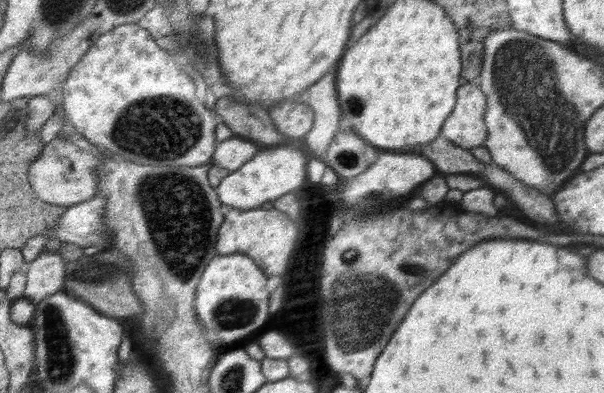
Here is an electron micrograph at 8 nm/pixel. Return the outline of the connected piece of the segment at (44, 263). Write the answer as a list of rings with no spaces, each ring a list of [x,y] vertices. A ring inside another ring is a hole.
[[[44,248],[33,263],[26,266],[26,287],[22,296],[37,304],[62,290],[66,279],[67,261],[59,250],[46,251]]]

